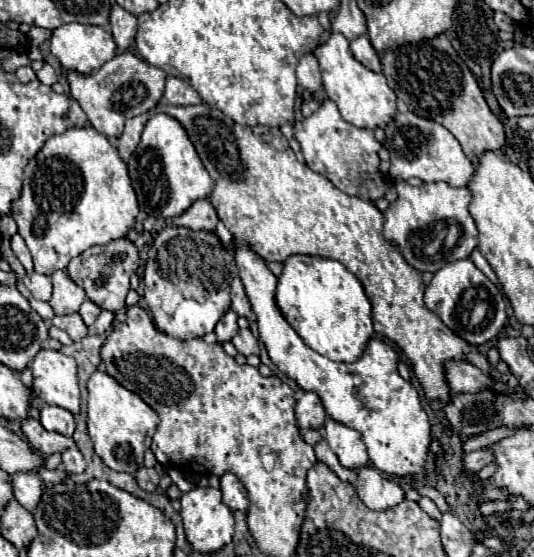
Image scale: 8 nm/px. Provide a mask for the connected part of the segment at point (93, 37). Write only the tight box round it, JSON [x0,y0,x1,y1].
[50,23,116,75]

